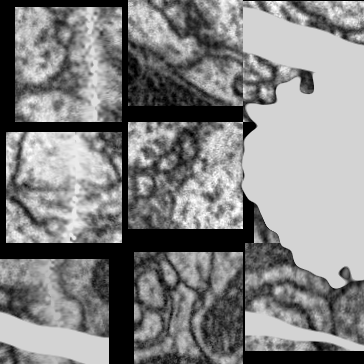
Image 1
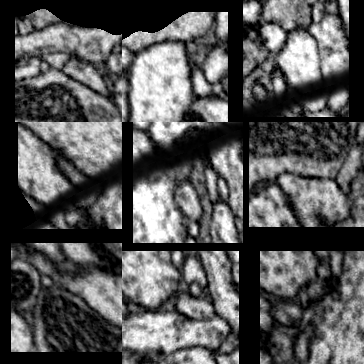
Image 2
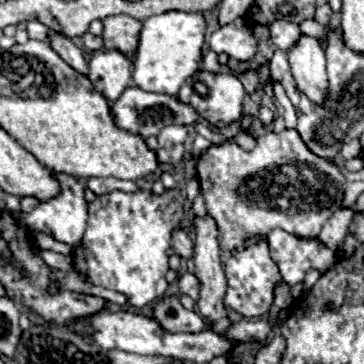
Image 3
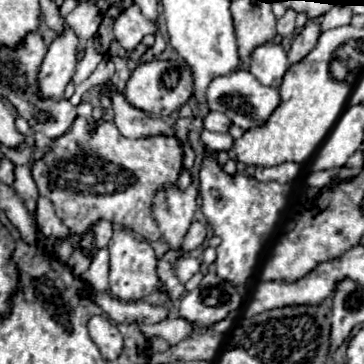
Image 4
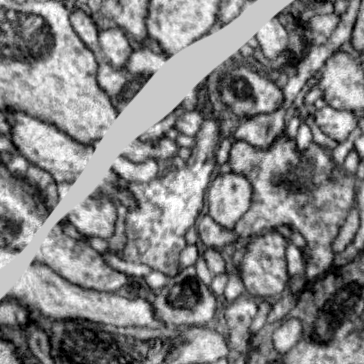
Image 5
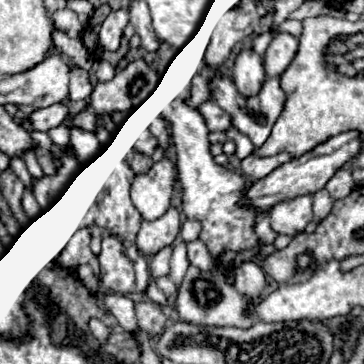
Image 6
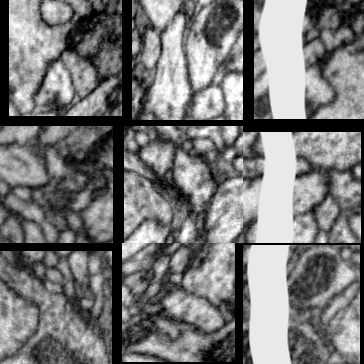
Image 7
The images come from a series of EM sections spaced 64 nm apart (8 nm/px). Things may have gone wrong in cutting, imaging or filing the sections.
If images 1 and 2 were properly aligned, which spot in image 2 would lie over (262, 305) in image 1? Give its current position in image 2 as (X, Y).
(269, 189)

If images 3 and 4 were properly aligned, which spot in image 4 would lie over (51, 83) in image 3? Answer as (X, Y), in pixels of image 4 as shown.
(328, 69)

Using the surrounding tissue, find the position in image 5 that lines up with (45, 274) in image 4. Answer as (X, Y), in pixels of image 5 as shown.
(351, 279)

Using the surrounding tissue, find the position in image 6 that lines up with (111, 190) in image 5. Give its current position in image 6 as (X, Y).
(278, 185)

